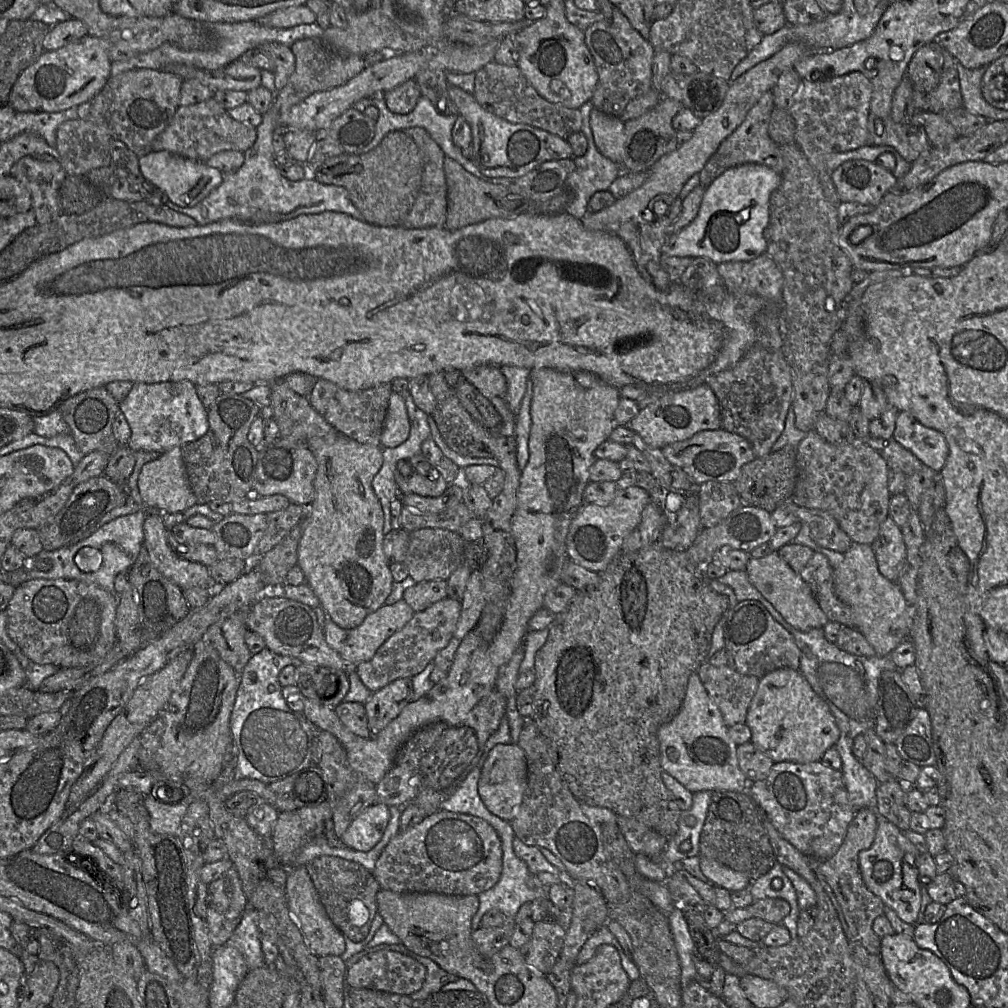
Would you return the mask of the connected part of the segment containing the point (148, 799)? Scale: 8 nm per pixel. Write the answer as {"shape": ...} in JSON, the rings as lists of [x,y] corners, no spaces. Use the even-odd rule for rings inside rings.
{"shape":[[[158,785],[152,788],[151,793],[144,795],[143,802],[150,816],[150,828],[159,834],[178,836],[182,819],[188,810],[189,803],[184,802],[184,796],[176,803],[173,798],[178,794],[174,787]],[[157,790],[160,792],[157,793]],[[159,795],[159,799],[155,797]]]}

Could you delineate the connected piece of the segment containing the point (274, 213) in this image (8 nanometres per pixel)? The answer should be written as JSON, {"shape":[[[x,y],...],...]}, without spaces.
{"shape":[[[272,106],[262,115],[262,121],[256,132],[257,139],[254,145],[244,152],[244,163],[237,172],[223,174],[222,183],[193,207],[180,207],[169,200],[173,211],[193,218],[200,226],[224,219],[235,219],[250,224],[277,223],[303,214],[319,214],[327,211],[346,213],[356,220],[364,220],[344,187],[322,184],[310,175],[300,181],[290,181],[280,174],[272,151],[272,140],[275,135]]]}

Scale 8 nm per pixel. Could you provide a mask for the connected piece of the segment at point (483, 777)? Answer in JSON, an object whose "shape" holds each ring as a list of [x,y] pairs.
{"shape":[[[499,744],[489,753],[478,782],[480,798],[494,815],[511,822],[517,815],[527,787],[528,770],[525,752],[519,745]]]}

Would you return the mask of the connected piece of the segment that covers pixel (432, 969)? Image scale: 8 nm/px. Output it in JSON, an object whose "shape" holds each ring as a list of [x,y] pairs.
{"shape":[[[380,944],[370,948],[369,952],[376,952],[382,949],[401,952],[416,959],[426,967],[427,975],[422,988],[410,995],[414,1001],[425,1000],[430,994],[439,991],[445,984],[449,982],[454,982],[459,978],[456,975],[444,970],[439,964],[437,964],[432,959],[425,956],[421,957],[421,955],[418,955],[409,949],[401,947],[400,945]]]}

